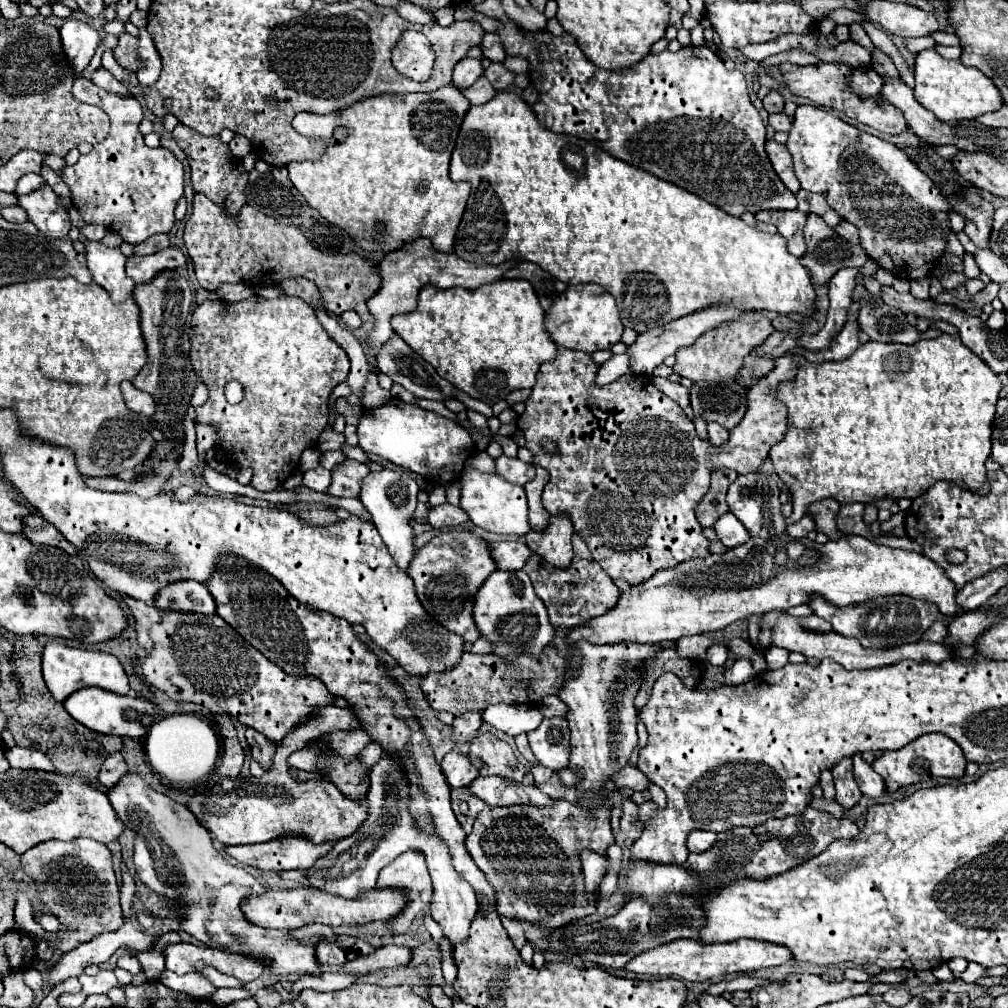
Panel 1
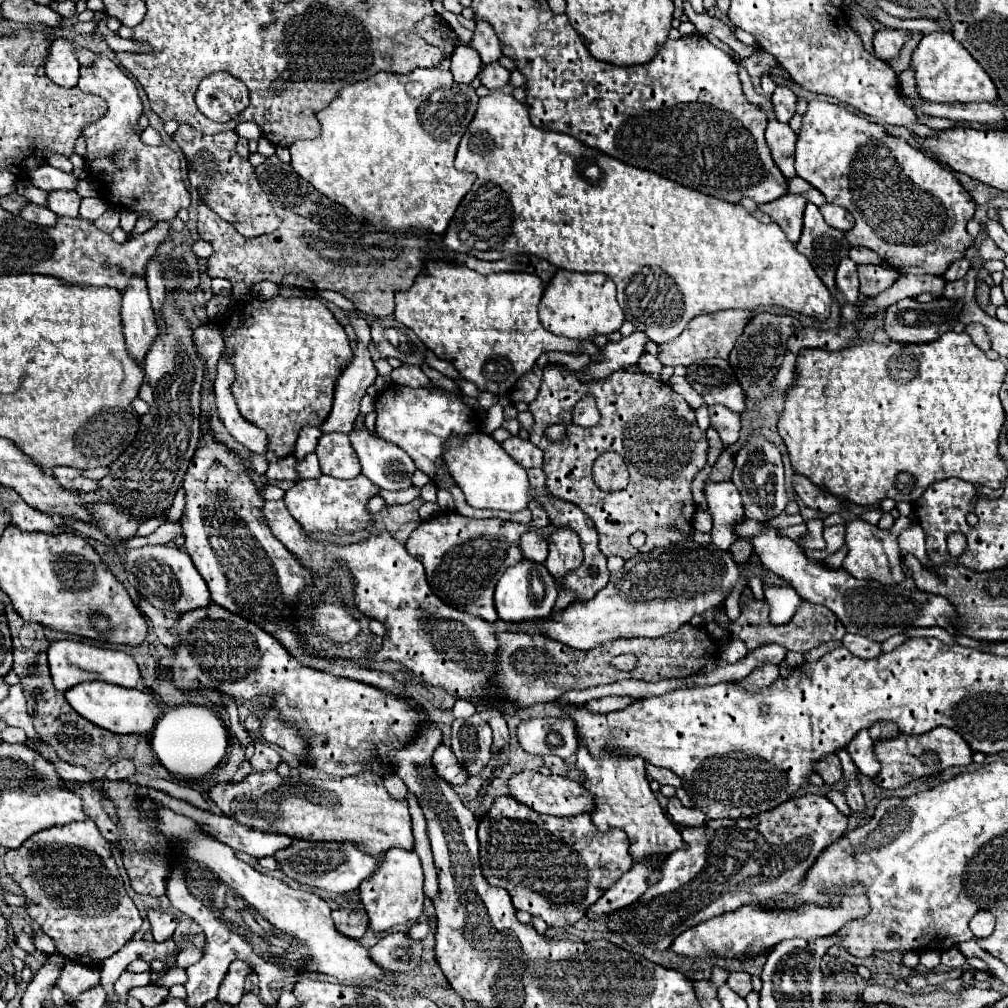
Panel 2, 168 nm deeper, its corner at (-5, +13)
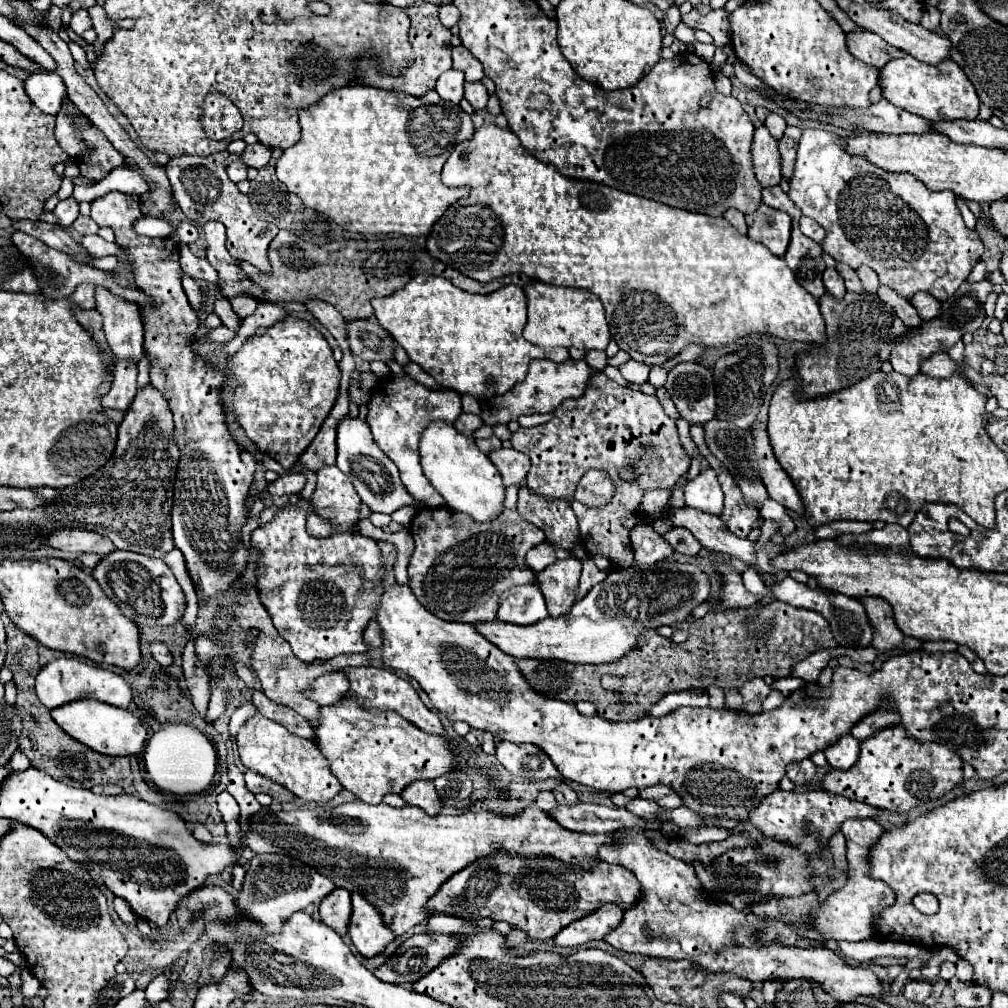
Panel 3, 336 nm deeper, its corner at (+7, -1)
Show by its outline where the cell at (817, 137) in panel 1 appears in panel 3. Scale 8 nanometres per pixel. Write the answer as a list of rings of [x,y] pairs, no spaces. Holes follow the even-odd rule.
[[[806,129],[802,133],[788,197],[802,215],[812,217],[824,227],[826,237],[822,249],[826,253],[852,269],[858,269],[860,265],[872,267],[878,273],[880,283],[894,289],[906,301],[918,291],[926,291],[936,299],[946,301],[960,283],[966,281],[972,267],[984,255],[984,245],[978,233],[964,225],[952,191],[930,191],[910,173],[888,173],[862,157],[848,155],[842,147],[842,137],[824,129]]]

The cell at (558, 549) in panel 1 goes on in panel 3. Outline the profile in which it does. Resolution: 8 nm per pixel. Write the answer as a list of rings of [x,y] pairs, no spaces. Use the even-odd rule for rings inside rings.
[[[570,557],[570,559],[558,559],[550,567],[546,567],[546,571],[540,571],[536,575],[550,617],[560,617],[570,613],[570,607],[574,605],[578,593],[580,571],[582,571],[580,561]]]

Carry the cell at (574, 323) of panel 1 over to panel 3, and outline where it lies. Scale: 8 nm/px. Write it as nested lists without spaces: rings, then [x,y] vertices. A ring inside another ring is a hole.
[[[528,281],[524,285],[528,299],[528,323],[524,327],[524,339],[540,347],[578,347],[578,349],[598,349],[610,343],[610,329],[604,319],[604,307],[594,293],[542,285],[538,281]]]

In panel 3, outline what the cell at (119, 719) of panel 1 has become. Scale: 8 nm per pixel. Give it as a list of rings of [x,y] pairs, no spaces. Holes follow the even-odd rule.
[[[80,699],[62,707],[56,707],[52,711],[52,719],[64,729],[72,739],[80,741],[82,745],[110,755],[110,757],[122,757],[122,755],[136,755],[142,751],[144,741],[148,731],[144,725],[128,711],[128,709],[118,709],[106,703],[98,703],[92,699]]]

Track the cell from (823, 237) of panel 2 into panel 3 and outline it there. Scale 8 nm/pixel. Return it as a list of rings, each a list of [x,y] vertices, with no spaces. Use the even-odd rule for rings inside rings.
[[[798,219],[792,221],[792,239],[788,251],[784,253],[788,267],[794,271],[796,281],[816,299],[820,299],[826,289],[822,283],[822,271],[826,263],[822,259],[822,247],[812,239],[806,239],[798,227]]]

